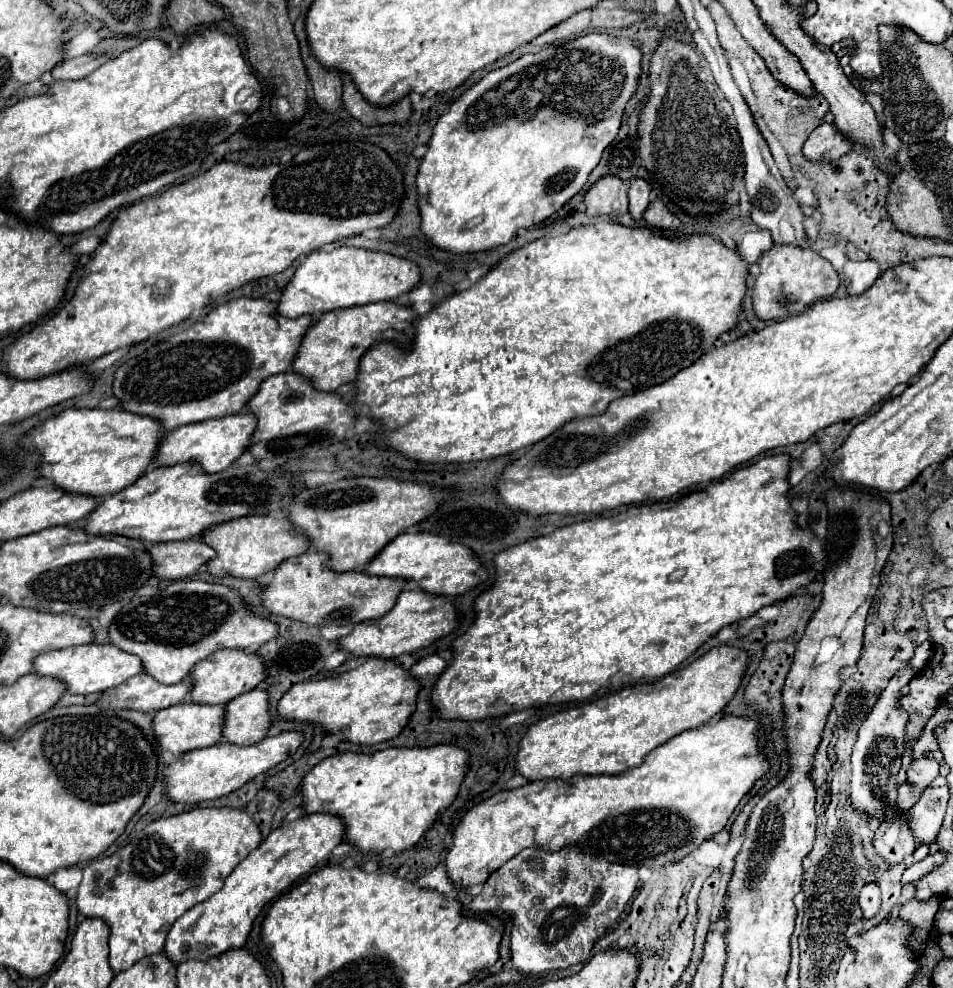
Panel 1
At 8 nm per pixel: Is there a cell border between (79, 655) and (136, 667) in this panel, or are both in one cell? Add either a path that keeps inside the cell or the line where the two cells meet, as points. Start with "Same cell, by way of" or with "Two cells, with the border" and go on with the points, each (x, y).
Same cell, by way of (99, 673)

